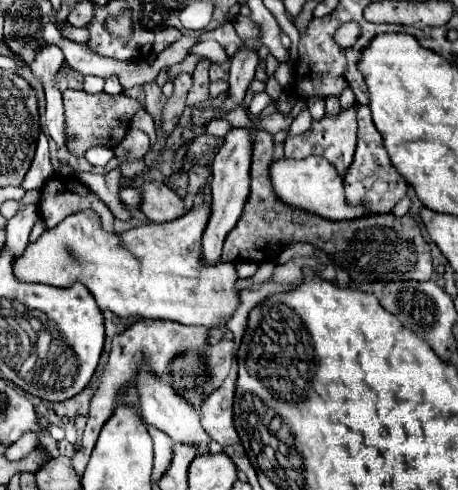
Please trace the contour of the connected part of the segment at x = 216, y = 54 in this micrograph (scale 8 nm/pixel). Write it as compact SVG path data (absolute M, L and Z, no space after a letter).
M200 41L198 45L192 47L192 53L206 55L212 63L224 63L224 61L228 61L226 51L216 41Z

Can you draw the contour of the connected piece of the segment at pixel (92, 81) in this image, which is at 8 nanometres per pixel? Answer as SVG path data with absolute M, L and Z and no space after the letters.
M86 75L84 76L84 91L86 93L101 93L104 83L105 80L101 77Z

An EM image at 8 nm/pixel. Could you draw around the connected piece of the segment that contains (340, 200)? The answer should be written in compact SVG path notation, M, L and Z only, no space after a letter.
M310 155L306 159L276 159L270 163L270 183L276 193L276 197L294 209L302 209L314 215L320 215L324 219L340 221L340 219L356 219L366 215L368 211L362 207L350 207L344 197L344 187L342 187L342 177L336 173L334 165L326 161L324 157Z

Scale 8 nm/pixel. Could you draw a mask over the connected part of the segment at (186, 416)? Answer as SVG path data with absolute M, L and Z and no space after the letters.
M138 373L138 385L136 385L136 389L138 389L138 395L140 395L142 417L144 417L144 421L148 425L154 425L154 427L166 431L166 435L172 437L172 441L196 445L200 453L208 453L210 437L202 429L200 417L198 417L196 409L192 409L192 405L188 405L186 401L182 401L182 397L178 397L174 393L174 389L170 385L166 385L166 381L158 381L158 377L154 377L154 373Z

